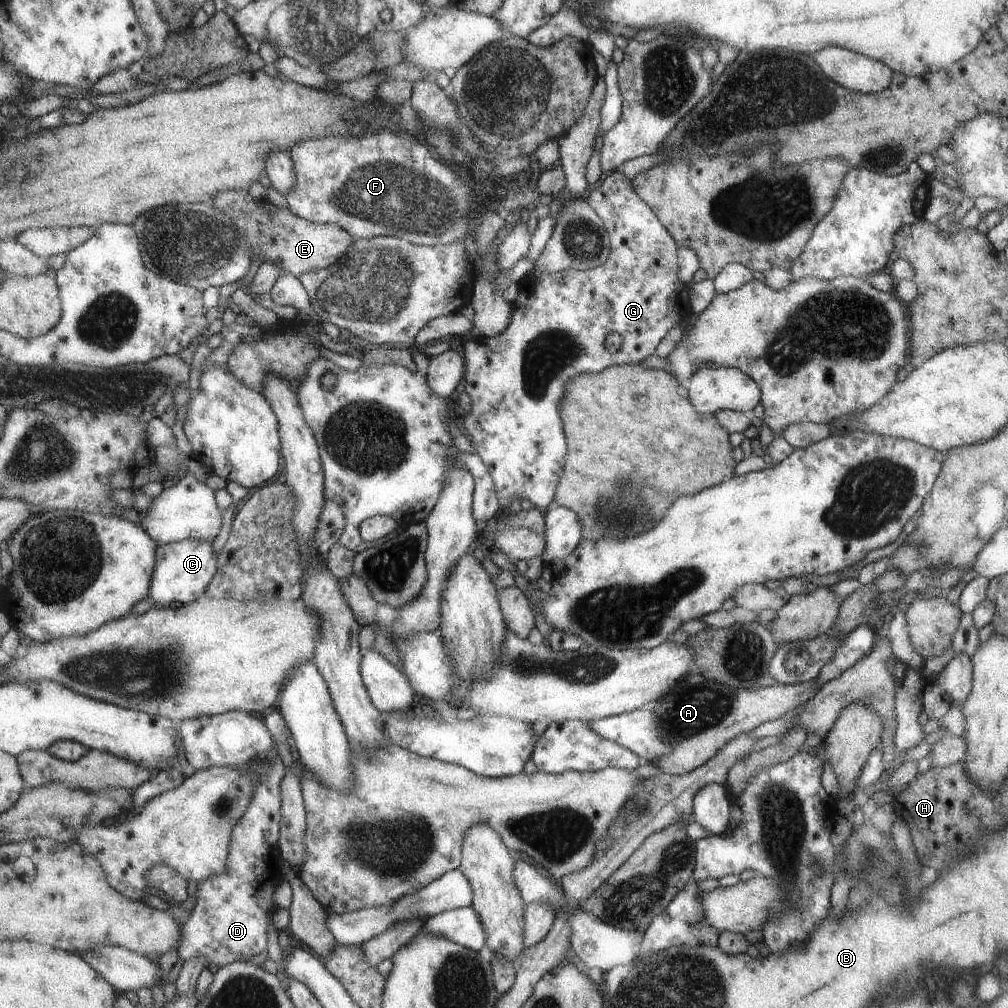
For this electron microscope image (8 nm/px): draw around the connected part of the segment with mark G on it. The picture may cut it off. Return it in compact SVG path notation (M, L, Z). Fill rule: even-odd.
M620 169L603 175L601 179L601 184L591 190L586 200L593 212L599 216L610 238L610 252L607 261L604 261L600 266L583 271L566 269L551 274L531 274L521 283L518 296L512 302L514 307L511 320L503 332L493 337L470 338L468 341L462 342L464 348L464 379L460 390L469 395L471 410L469 413L462 414L460 430L468 439L473 453L487 464L488 471L491 472L493 488L495 488L497 502L500 506L499 513L507 511L509 504L514 500L520 500L520 502L521 500L528 500L536 509L542 511L545 511L551 505L555 497L557 482L560 481L560 475L563 473L564 463L568 457L563 420L560 418L560 410L563 408L568 382L572 381L577 374L601 373L601 370L608 369L609 366L640 363L654 354L660 340L675 324L683 325L692 314L688 285L680 280L679 264L676 262L676 251L679 248L676 246L675 240L665 230L651 208L636 194L632 183L625 178ZM611 332L617 333L622 338L620 347L615 354L608 352L605 348L605 337Z

